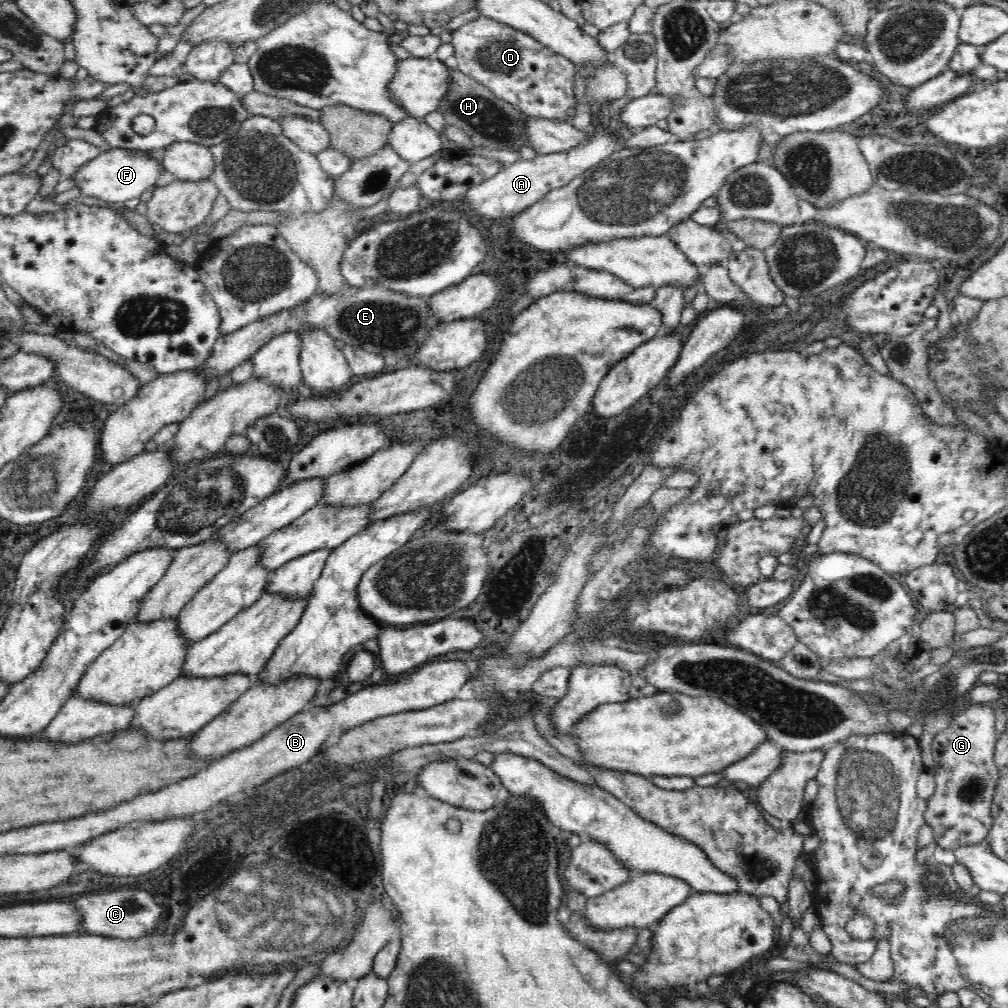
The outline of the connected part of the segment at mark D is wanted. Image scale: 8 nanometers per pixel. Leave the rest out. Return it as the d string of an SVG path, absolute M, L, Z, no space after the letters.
M481 15L451 34L459 71L489 88L494 96L520 109L525 116L569 123L574 120L576 66L566 57L524 32Z

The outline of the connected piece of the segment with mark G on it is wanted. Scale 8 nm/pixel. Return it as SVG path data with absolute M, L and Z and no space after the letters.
M968 703L963 713L952 724L936 734L931 744L933 764L925 768L933 773L936 781L934 794L926 801L924 822L933 830L933 841L953 850L964 844L980 844L992 828L991 804L996 794L998 770L994 763L996 715L989 703Z

